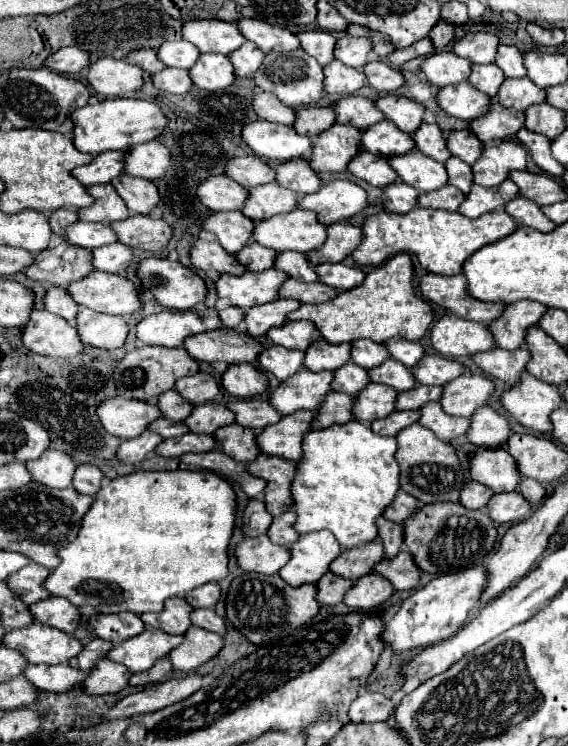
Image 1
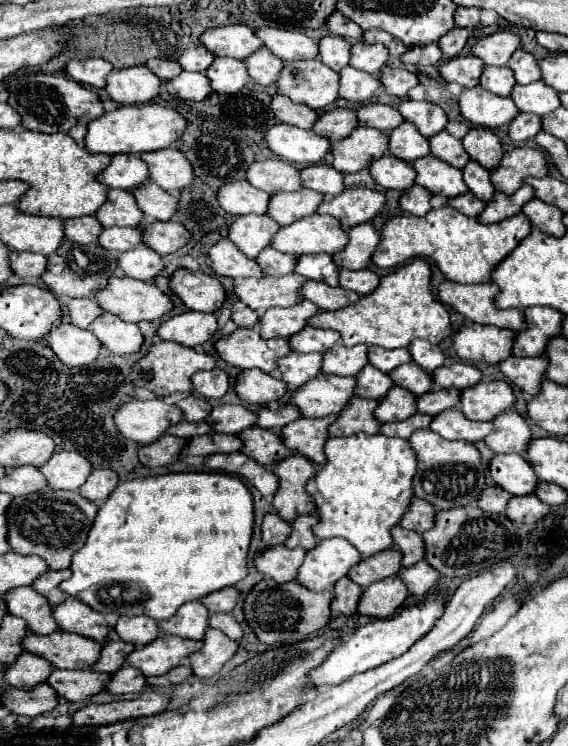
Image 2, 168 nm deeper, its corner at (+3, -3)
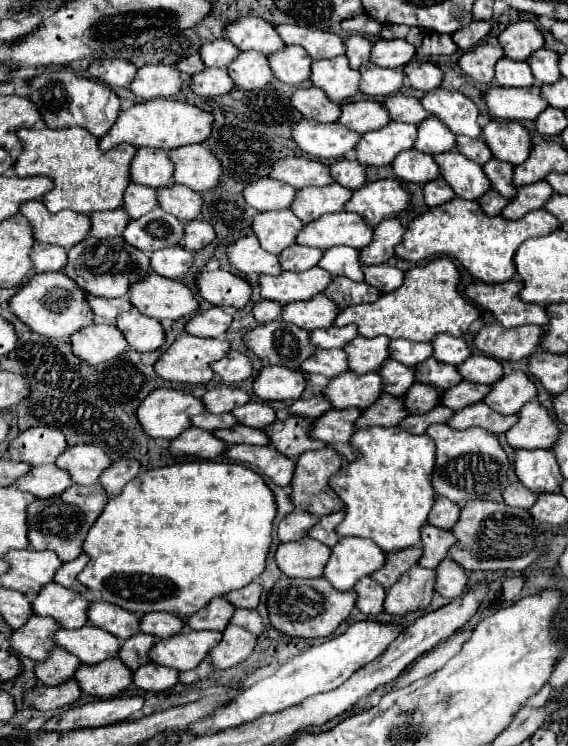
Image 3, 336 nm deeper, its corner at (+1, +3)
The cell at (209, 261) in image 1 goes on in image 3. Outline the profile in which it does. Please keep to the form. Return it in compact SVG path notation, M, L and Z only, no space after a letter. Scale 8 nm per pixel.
M244 236L226 246L230 264L242 274L280 274L278 256L260 248L256 236Z

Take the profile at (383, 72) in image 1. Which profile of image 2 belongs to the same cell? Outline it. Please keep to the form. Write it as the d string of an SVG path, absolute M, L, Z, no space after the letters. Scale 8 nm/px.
M386 66L382 70L382 84L388 94L406 98L408 90L418 84L418 74L408 68L390 68Z

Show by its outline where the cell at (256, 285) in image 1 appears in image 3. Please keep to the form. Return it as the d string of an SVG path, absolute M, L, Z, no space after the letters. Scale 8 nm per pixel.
M314 266L304 272L282 272L278 276L258 276L260 296L274 300L278 304L288 304L296 300L310 300L312 296L324 292L330 284L332 274Z

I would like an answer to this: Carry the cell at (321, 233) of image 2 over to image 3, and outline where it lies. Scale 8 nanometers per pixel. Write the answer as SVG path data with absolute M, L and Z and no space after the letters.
M332 212L306 224L306 228L298 232L296 242L304 246L322 248L322 250L338 246L338 244L364 248L366 244L372 242L372 228L366 226L358 214Z

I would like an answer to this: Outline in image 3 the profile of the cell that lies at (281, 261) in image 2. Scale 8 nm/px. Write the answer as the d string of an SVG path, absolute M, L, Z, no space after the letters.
M292 244L290 248L284 248L282 254L278 254L280 266L284 268L312 268L318 264L322 256L322 250L318 248L310 248L310 246L300 246L300 244Z

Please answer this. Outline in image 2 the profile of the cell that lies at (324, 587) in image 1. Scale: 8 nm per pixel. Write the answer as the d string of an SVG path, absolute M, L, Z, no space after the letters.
M342 578L336 586L334 586L334 602L332 602L332 610L340 612L340 614L356 614L358 612L358 604L362 598L362 588L356 586L350 578Z

